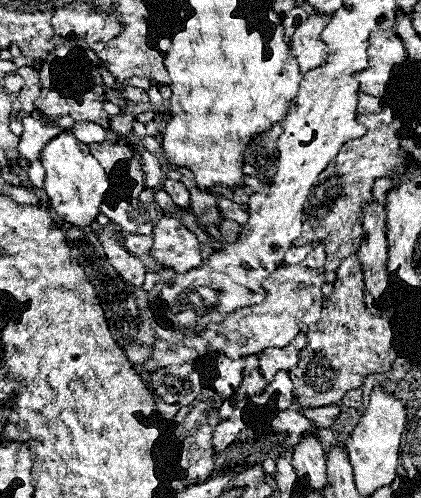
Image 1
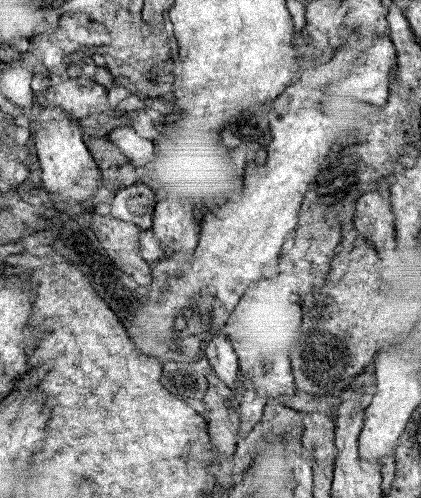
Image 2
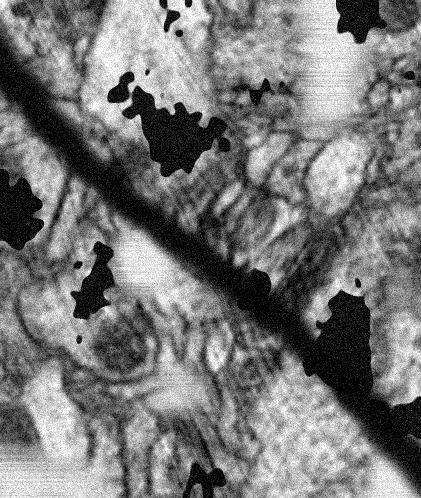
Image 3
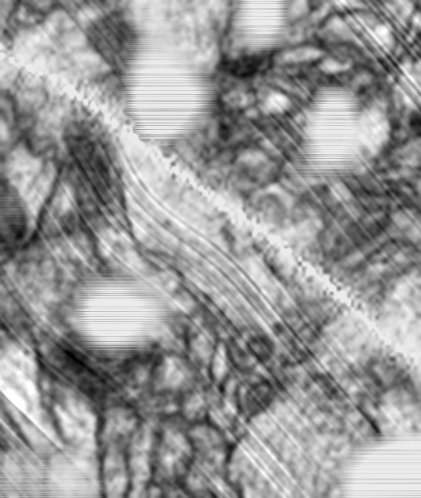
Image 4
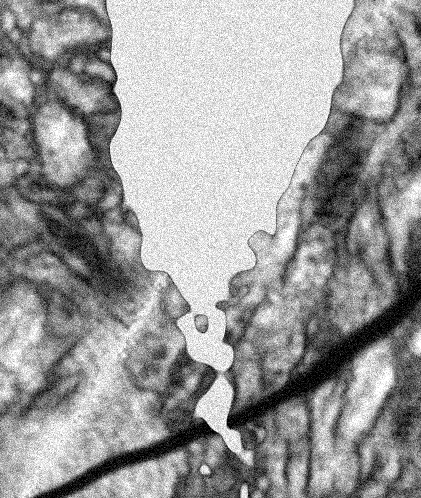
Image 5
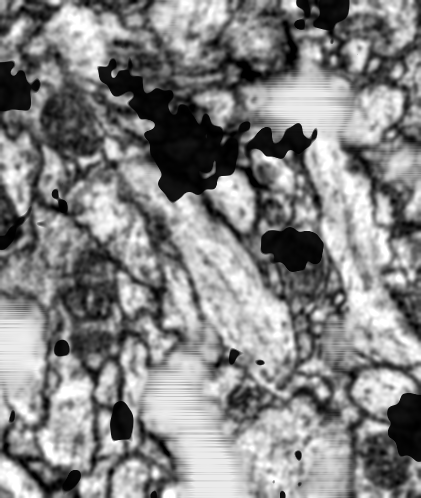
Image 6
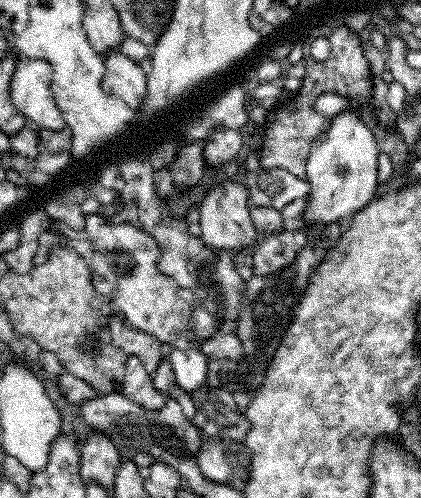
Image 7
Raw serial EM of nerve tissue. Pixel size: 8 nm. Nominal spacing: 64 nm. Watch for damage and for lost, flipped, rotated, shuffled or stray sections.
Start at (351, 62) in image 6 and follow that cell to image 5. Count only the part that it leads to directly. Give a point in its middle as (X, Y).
(105, 72)

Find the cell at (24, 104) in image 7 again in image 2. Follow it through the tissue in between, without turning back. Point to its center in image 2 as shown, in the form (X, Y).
(367, 85)

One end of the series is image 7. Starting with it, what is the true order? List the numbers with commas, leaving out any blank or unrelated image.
7, 1, 3, 2, 5, 4, 6

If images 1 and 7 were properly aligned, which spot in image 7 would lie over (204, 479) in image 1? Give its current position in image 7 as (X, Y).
(207, 469)

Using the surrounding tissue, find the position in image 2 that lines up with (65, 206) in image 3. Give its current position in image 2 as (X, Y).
(389, 239)

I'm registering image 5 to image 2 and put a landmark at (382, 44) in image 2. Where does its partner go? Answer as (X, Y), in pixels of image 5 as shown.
(395, 61)

